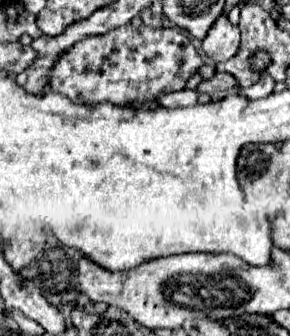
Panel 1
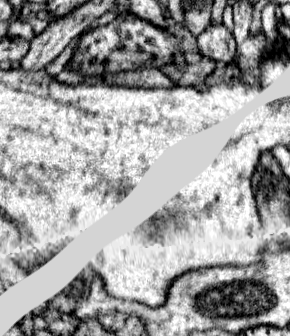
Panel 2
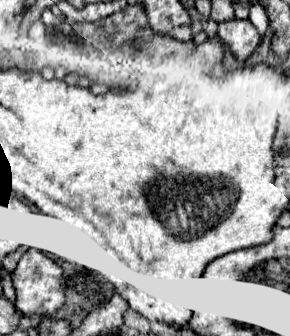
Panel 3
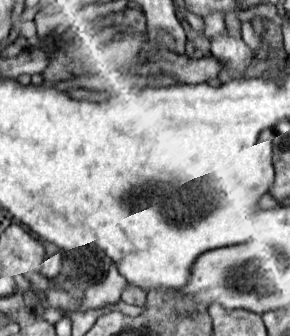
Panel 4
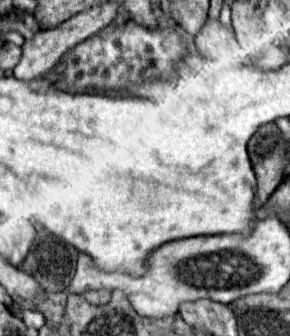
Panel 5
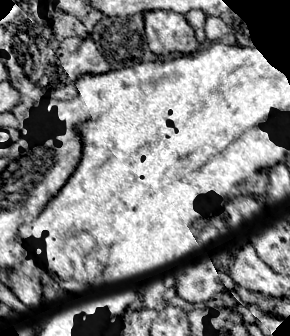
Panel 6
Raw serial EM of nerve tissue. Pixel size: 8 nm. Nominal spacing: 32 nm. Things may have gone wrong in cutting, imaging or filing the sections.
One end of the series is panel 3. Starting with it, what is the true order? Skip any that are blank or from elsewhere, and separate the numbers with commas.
3, 4, 2, 5, 6, 1

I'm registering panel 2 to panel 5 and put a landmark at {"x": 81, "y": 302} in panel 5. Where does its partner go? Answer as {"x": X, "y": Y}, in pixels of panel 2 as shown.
{"x": 93, "y": 325}

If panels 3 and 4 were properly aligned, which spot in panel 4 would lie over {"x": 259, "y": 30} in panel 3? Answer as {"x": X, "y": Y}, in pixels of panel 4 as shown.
{"x": 252, "y": 52}

